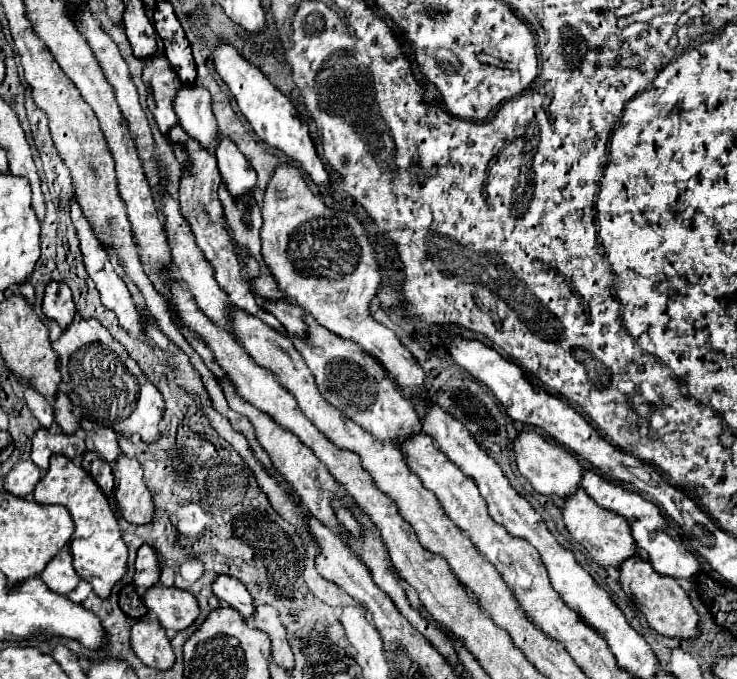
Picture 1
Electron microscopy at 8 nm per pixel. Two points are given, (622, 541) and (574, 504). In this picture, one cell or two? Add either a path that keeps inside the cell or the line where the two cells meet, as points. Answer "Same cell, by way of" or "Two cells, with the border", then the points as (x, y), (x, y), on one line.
Same cell, by way of (579, 516)

